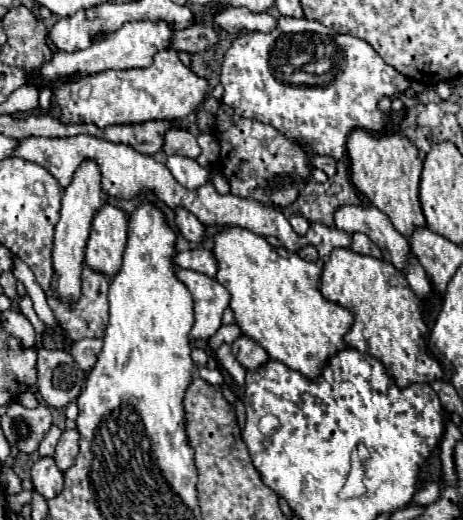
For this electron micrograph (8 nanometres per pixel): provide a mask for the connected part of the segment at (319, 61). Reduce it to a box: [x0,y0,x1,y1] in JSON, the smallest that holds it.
[220,17,410,161]

